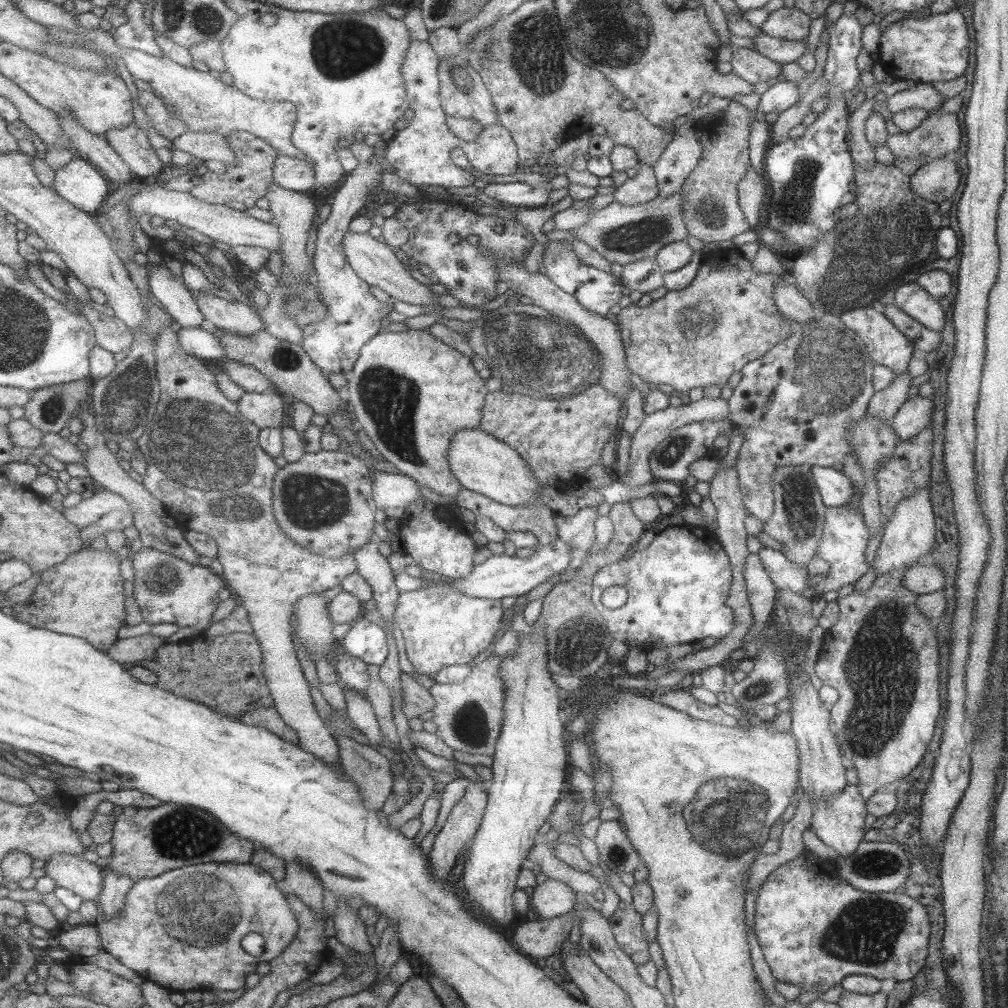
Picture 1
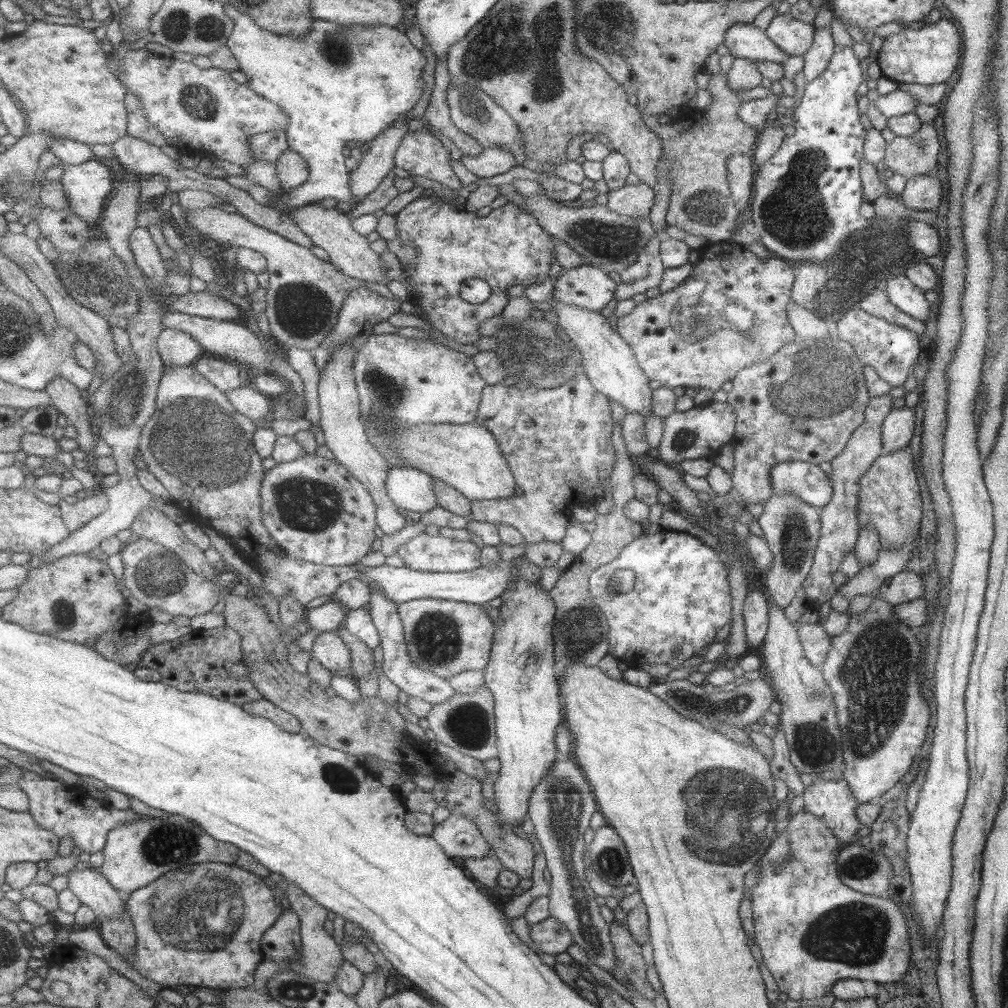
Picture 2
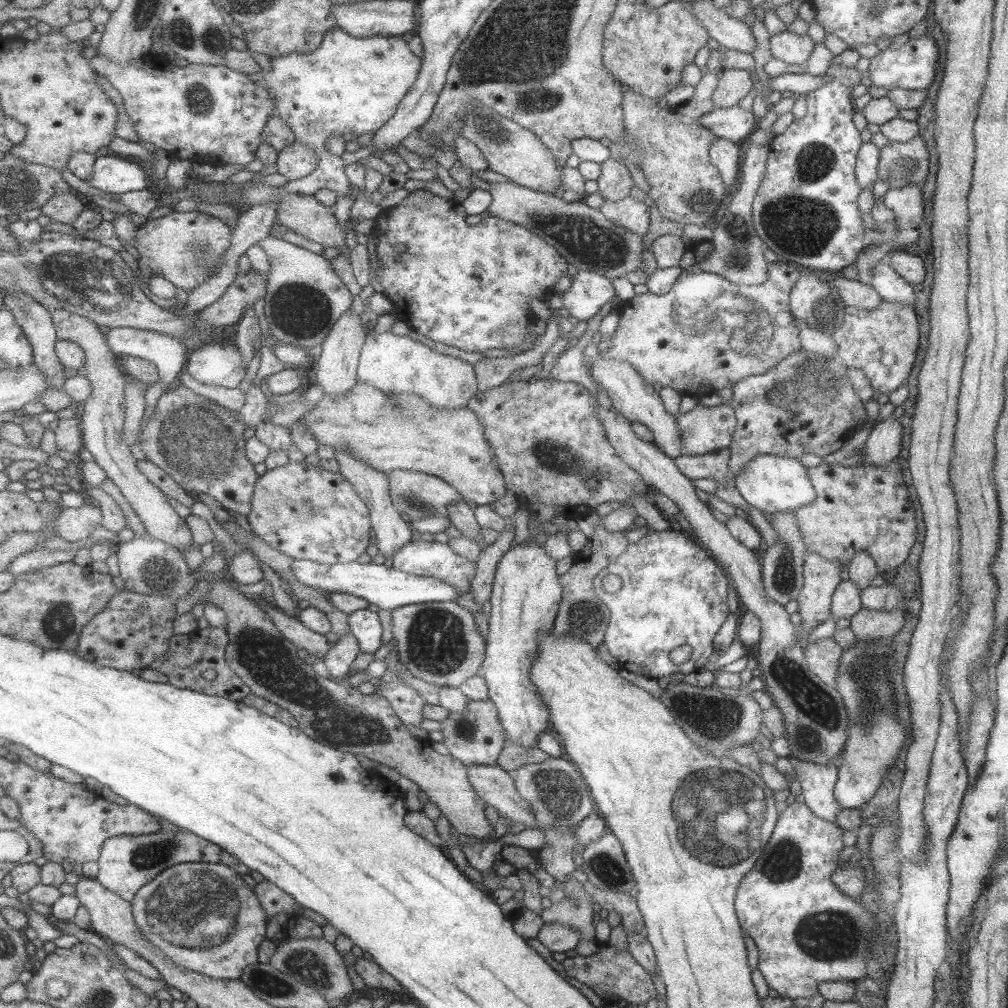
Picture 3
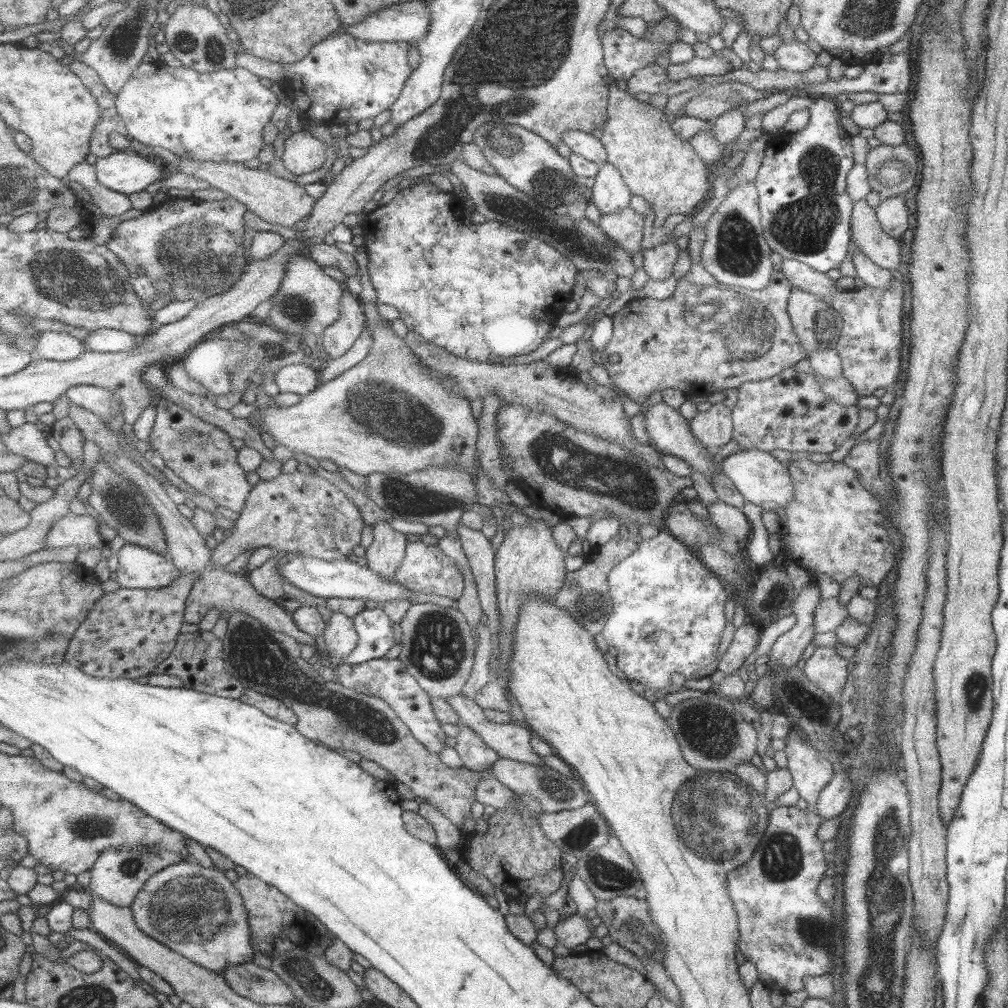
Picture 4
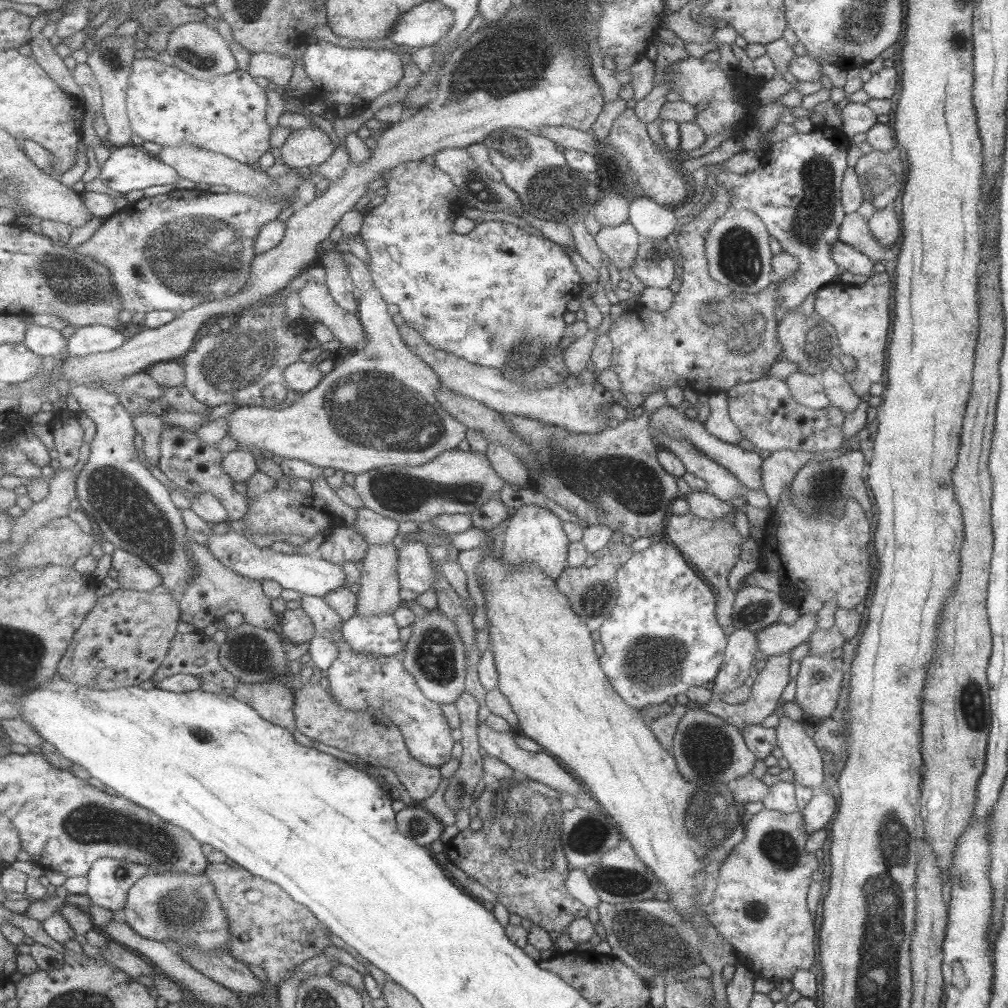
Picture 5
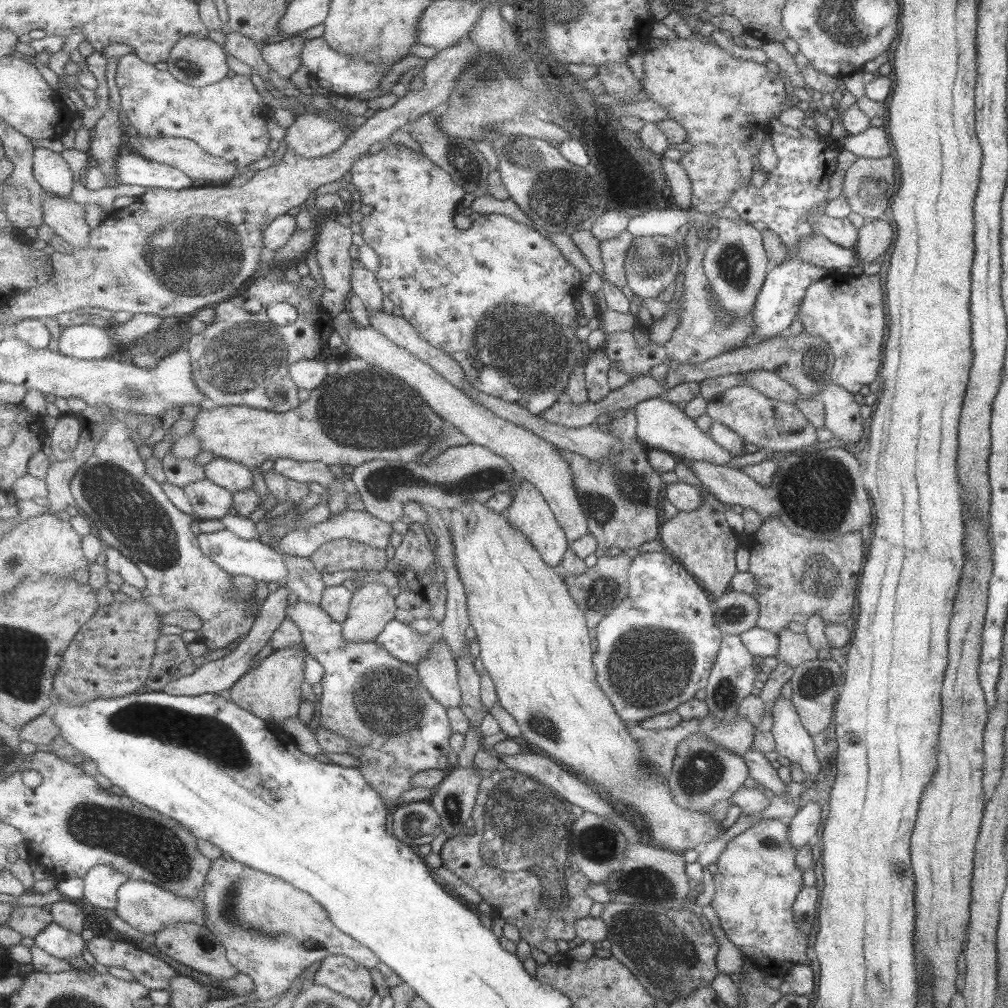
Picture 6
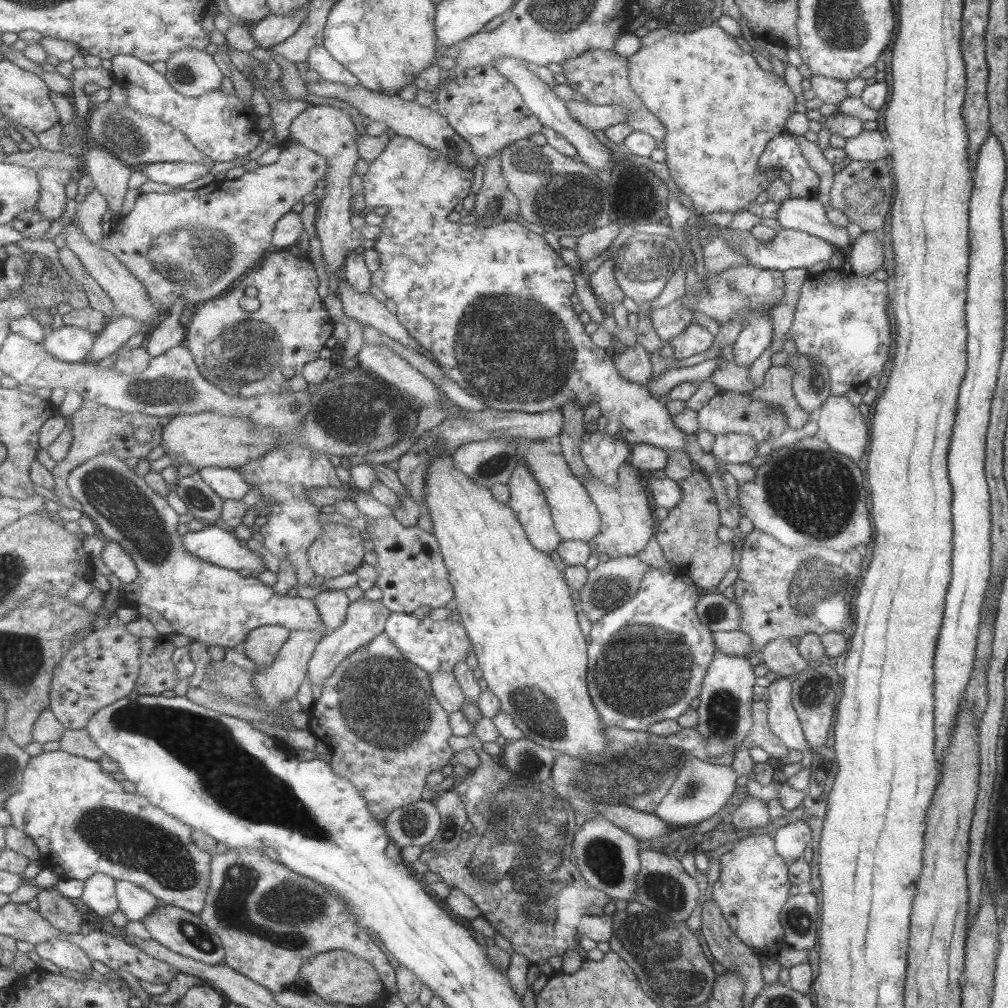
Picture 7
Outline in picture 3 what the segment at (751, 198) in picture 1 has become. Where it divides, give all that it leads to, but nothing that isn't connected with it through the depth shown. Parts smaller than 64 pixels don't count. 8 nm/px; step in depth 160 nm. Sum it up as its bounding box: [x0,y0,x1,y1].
[708,139,743,191]

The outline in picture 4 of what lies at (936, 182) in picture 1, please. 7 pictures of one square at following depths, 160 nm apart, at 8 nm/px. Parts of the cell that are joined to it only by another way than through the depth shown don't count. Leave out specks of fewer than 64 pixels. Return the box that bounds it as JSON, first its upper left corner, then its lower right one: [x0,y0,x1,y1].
[874,194,909,240]

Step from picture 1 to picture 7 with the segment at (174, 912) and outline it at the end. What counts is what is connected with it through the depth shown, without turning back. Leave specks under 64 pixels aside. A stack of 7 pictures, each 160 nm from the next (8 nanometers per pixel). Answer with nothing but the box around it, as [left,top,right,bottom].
[116,881,161,921]

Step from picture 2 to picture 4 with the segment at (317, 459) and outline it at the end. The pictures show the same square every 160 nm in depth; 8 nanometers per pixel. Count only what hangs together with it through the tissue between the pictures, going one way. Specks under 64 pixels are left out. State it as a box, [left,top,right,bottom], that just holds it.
[65,471,367,680]

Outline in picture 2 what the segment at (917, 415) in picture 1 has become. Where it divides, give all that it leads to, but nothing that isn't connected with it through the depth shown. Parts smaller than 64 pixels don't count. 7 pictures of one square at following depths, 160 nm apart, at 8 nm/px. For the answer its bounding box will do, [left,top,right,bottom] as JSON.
[881,408,915,454]

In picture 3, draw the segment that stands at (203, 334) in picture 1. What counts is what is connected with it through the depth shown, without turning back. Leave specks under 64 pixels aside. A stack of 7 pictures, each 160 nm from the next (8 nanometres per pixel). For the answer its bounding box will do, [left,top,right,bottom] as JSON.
[107,327,192,431]

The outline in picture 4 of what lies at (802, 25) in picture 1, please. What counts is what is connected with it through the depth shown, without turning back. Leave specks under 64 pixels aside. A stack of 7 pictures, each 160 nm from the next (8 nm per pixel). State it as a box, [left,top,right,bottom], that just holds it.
[774,39,816,73]

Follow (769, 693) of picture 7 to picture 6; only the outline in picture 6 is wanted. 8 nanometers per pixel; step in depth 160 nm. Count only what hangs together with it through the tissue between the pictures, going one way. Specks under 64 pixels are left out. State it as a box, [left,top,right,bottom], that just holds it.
[770,694,821,781]

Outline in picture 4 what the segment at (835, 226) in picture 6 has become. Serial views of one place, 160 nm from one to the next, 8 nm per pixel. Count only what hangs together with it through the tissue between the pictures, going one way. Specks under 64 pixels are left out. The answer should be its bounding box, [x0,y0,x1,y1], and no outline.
[849,199,900,271]

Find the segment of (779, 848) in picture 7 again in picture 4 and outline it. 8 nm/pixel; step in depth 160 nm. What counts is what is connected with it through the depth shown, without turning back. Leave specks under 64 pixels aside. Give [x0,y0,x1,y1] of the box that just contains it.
[813,773,853,821]

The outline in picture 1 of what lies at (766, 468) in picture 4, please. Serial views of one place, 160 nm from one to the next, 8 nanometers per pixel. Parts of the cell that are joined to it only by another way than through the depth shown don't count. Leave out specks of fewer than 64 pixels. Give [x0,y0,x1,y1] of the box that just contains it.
[810,465,854,506]

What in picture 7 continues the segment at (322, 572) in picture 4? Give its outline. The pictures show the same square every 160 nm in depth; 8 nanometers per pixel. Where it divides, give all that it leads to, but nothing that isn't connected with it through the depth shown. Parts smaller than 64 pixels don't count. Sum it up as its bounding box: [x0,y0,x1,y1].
[183,524,266,574]

